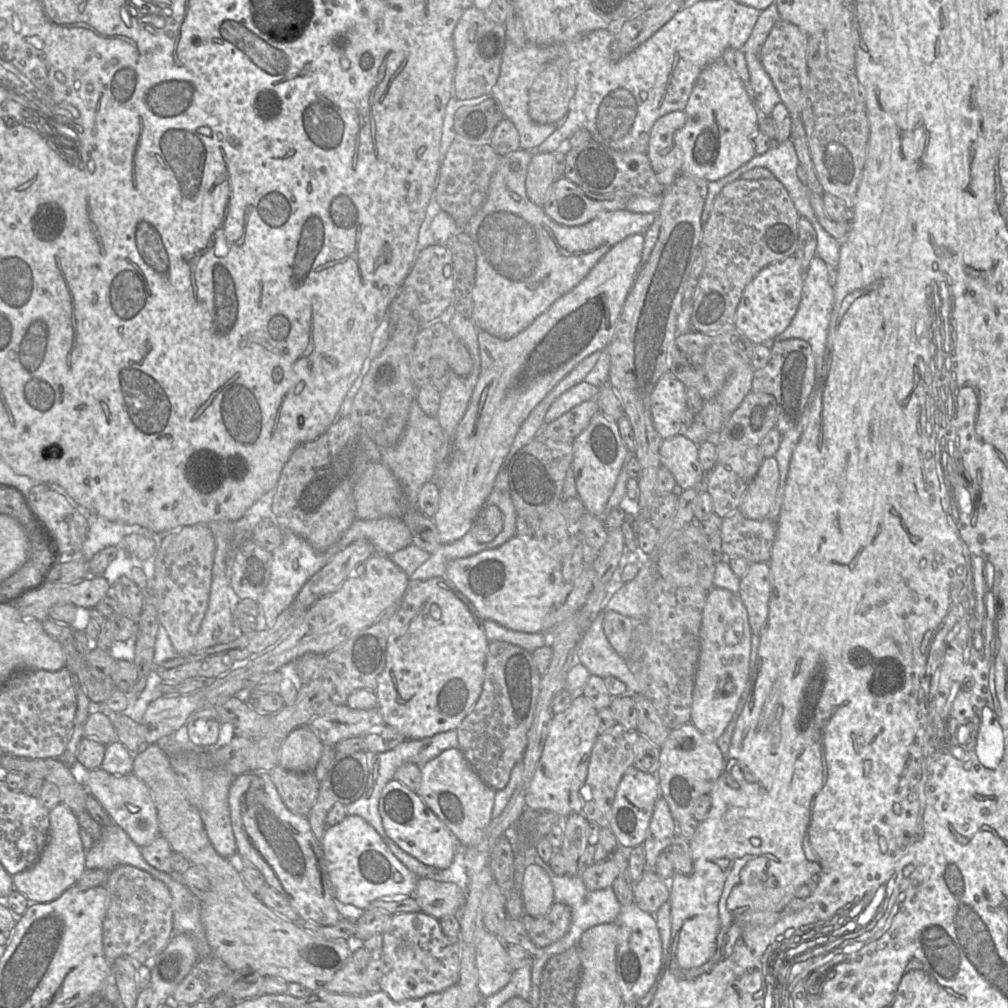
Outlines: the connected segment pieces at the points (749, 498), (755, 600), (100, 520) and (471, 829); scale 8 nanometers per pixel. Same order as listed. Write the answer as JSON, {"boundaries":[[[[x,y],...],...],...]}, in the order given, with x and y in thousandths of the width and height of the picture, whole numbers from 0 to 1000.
{"boundaries":[[[[768,452],[759,453],[736,493],[733,506],[746,516],[761,514],[773,483],[773,463]]],[[[761,558],[744,559],[740,569],[734,573],[732,587],[742,609],[746,629],[753,629],[762,614],[765,592],[765,564]]],[[[57,480],[46,481],[63,492],[72,503],[85,513],[88,525],[79,548],[85,557],[88,557],[96,548],[107,542],[118,542],[123,533],[128,530],[138,529],[150,535],[149,528],[146,524],[138,521],[109,517],[103,513],[89,509],[78,502],[61,482]]],[[[443,743],[418,761],[415,790],[459,840],[474,836],[479,823],[487,815],[492,786],[470,765],[456,743]]]]}

